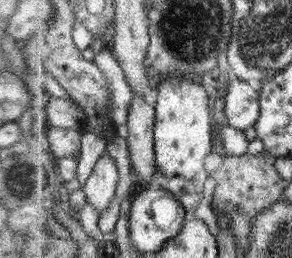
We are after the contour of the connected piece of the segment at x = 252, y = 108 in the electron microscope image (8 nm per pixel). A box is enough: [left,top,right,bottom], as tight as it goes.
[225,77,262,129]

